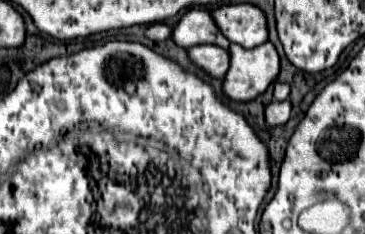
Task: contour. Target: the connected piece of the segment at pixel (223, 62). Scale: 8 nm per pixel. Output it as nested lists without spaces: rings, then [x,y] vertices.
[[[202,44],[190,48],[188,54],[196,66],[200,66],[204,72],[208,72],[214,78],[224,78],[224,74],[230,68],[230,52],[222,50],[220,46]]]

